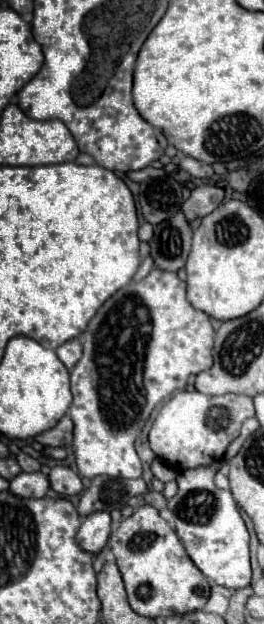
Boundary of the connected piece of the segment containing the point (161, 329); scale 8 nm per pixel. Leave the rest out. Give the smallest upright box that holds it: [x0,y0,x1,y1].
[68,267,214,479]

